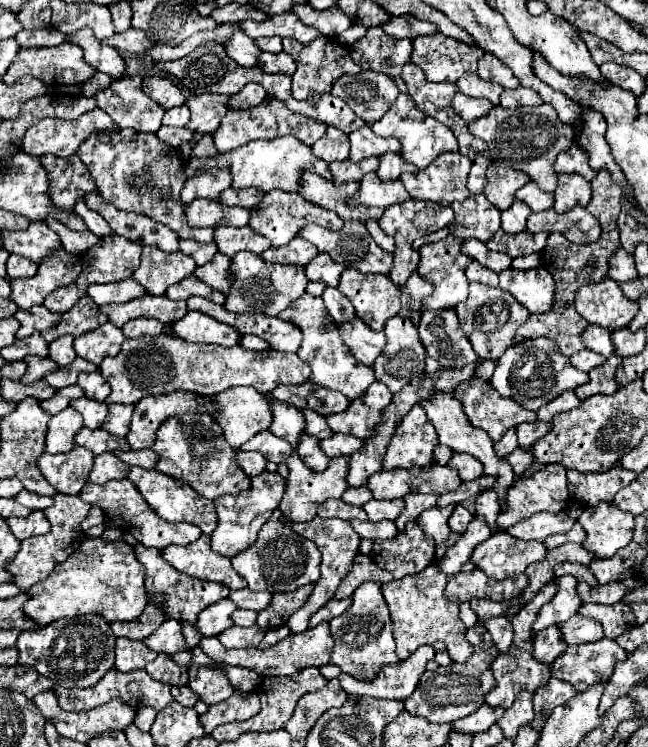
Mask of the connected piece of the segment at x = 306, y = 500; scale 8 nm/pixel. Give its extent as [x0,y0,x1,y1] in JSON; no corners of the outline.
[280,450,350,522]

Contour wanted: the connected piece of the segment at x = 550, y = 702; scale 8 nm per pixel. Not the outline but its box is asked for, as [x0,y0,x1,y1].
[532,678,578,730]

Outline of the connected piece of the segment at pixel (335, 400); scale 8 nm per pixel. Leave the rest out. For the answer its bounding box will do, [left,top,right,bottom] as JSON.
[270,382,348,416]

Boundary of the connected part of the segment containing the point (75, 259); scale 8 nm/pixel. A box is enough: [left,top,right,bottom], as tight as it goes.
[12,248,82,310]

